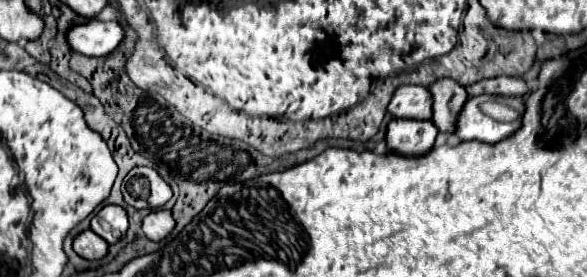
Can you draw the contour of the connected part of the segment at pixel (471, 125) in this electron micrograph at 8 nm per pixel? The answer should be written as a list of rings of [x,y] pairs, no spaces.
[[[479,95],[473,99],[467,99],[467,105],[463,105],[463,113],[459,115],[459,129],[455,135],[463,141],[483,141],[483,143],[499,143],[507,137],[511,137],[519,127],[519,119],[505,123],[505,121],[495,121],[489,115],[485,115],[479,105],[485,101],[501,101],[517,109],[519,113],[525,111],[525,99],[523,97],[495,97],[495,95]]]

